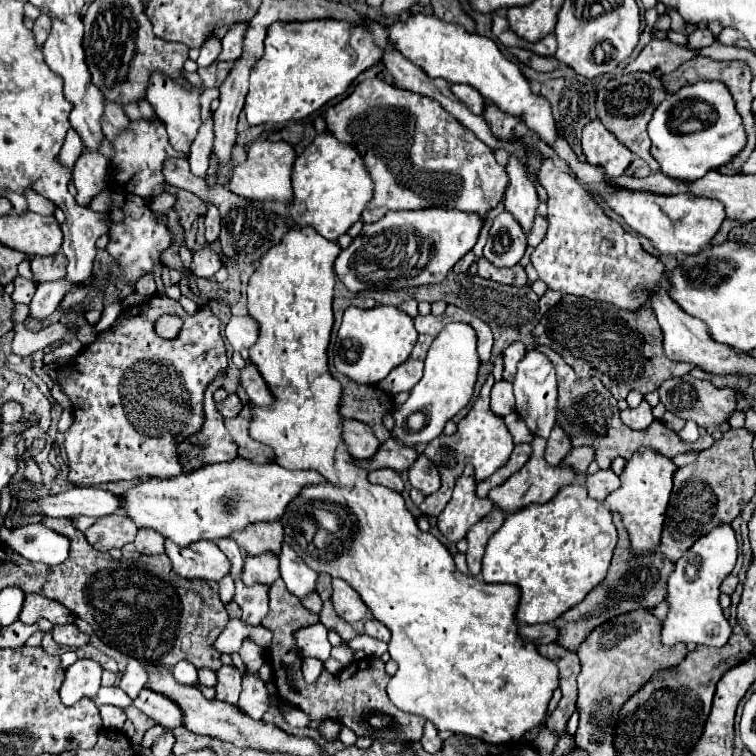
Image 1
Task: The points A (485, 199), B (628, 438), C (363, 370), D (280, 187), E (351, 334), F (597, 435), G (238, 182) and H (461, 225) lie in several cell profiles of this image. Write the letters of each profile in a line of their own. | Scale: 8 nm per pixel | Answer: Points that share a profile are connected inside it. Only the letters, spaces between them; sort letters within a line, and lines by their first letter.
A
B F
C E
D G
H

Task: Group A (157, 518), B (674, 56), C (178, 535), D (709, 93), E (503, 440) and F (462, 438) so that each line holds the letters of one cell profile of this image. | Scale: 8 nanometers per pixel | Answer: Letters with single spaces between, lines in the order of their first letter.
A C
B
D
E F

